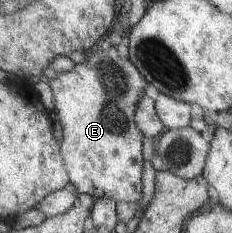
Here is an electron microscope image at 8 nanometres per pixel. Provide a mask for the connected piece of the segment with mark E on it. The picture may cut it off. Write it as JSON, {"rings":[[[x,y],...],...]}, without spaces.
{"rings":[[[112,45],[103,50],[98,50],[84,59],[84,62],[75,63],[72,69],[68,72],[59,72],[54,79],[47,80],[53,92],[55,110],[53,116],[60,120],[63,128],[63,142],[61,143],[61,153],[64,157],[65,169],[69,176],[69,182],[75,186],[78,193],[86,193],[93,196],[95,200],[100,197],[108,197],[114,199],[116,202],[128,201],[135,202],[142,198],[142,173],[144,166],[144,158],[142,157],[142,141],[144,140],[144,133],[138,128],[135,121],[135,110],[140,98],[144,94],[144,87],[147,80],[140,74],[140,71],[132,64],[132,61],[127,58],[126,53],[118,50],[118,47]]]}

